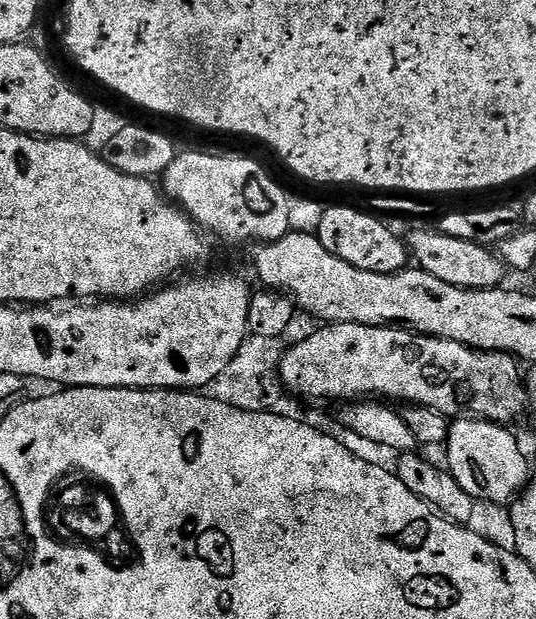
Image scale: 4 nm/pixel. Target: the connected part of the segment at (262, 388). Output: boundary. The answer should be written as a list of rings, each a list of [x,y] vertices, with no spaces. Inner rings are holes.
[[[248,335],[240,350],[233,356],[233,361],[201,389],[201,394],[235,409],[250,412],[274,411],[279,406],[277,404],[282,396],[285,396],[278,372],[285,351],[283,342],[280,337],[269,339],[261,335]]]

